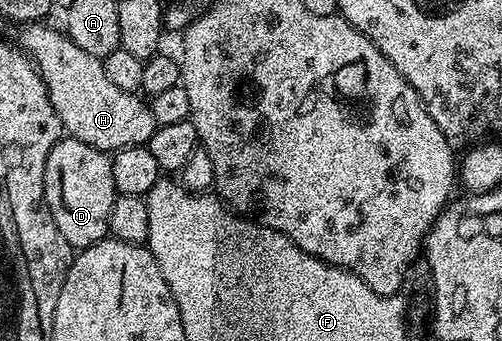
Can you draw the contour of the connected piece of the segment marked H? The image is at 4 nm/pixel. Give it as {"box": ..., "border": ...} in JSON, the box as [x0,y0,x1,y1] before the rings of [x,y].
{"box":[18,21,157,152],"border":[[[38,21],[21,25],[18,45],[38,67],[48,89],[50,104],[54,104],[54,112],[58,112],[63,133],[69,138],[82,140],[82,144],[90,144],[90,148],[105,152],[147,144],[157,128],[151,105],[139,93],[122,92],[122,88],[117,88],[107,78],[103,61],[90,56],[90,52],[82,52],[82,48],[78,48],[78,44],[74,44],[74,40],[70,40],[63,29],[55,30],[52,26],[44,25],[48,24]]]}

